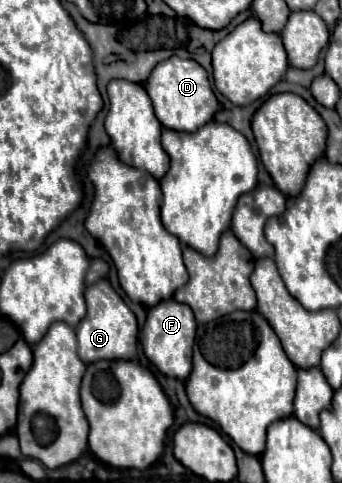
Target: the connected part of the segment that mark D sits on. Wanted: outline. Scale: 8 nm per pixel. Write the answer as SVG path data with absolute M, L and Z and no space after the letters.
M178 56L162 60L152 70L150 78L144 82L144 88L152 100L152 106L154 106L158 120L166 128L178 128L184 132L194 132L202 124L210 122L218 110L218 100L212 92L208 74L196 60L184 60Z

